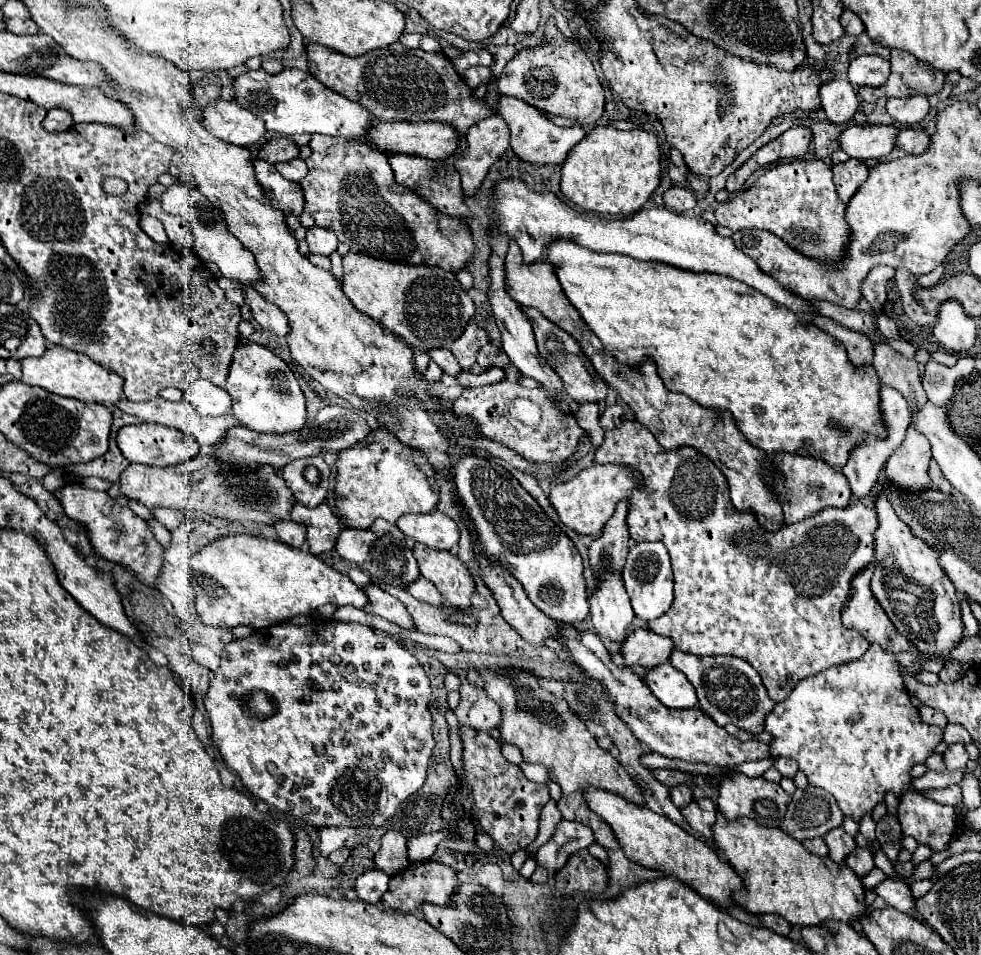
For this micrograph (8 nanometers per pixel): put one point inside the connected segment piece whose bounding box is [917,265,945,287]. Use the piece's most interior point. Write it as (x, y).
(929, 279)

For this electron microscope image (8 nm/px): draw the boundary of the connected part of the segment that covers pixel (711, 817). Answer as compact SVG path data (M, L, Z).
M709 797L693 799L689 805L685 805L685 807L681 809L681 813L683 813L683 817L687 819L687 823L689 823L697 833L701 833L701 835L705 835L705 837L709 837L709 839L713 837L711 825L713 825L713 821L715 821L717 811L715 811L715 805L713 805L713 801L711 801Z

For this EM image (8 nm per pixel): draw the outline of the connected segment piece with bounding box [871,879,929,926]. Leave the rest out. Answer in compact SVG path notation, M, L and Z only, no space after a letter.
M885 879L881 881L877 887L873 887L871 891L875 891L879 897L883 897L891 907L895 907L897 911L903 911L907 913L909 917L921 921L923 925L929 926L925 919L921 919L917 913L915 913L915 899L909 891L909 885L901 883L901 881L893 881L893 879Z

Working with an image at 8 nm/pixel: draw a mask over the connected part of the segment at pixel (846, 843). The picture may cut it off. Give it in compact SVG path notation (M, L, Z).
M841 825L833 827L825 835L825 843L829 847L829 859L833 859L835 863L845 861L845 855L849 855L849 851L853 851L855 847L855 839Z

